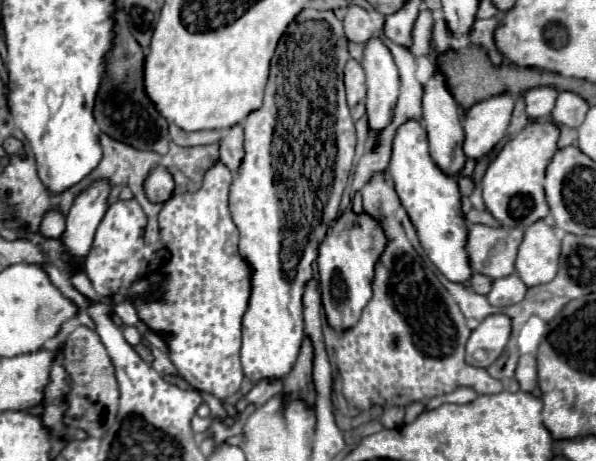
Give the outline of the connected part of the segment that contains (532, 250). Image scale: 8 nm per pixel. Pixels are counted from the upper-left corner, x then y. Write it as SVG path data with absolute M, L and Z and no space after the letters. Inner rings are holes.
M545 220L531 224L517 254L517 274L531 288L547 284L555 278L561 256L561 240Z

